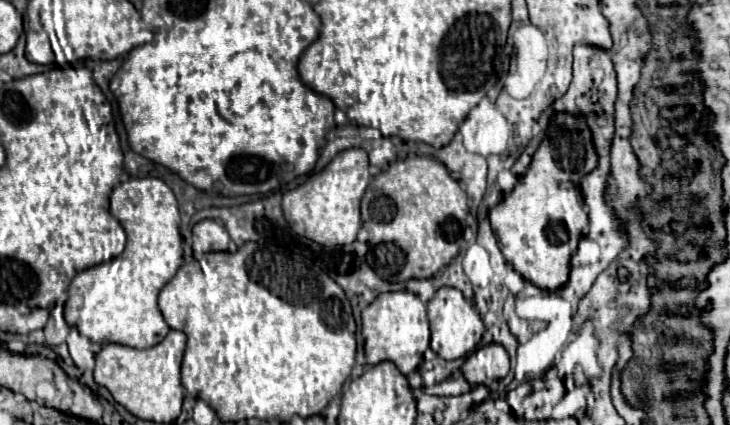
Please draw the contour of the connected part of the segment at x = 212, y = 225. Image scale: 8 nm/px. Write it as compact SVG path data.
M200 220L194 228L194 250L198 252L224 252L228 250L230 236L216 220Z

